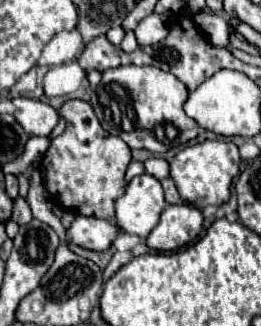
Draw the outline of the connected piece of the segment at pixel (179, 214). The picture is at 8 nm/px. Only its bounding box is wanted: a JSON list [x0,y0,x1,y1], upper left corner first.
[146,204,202,252]

